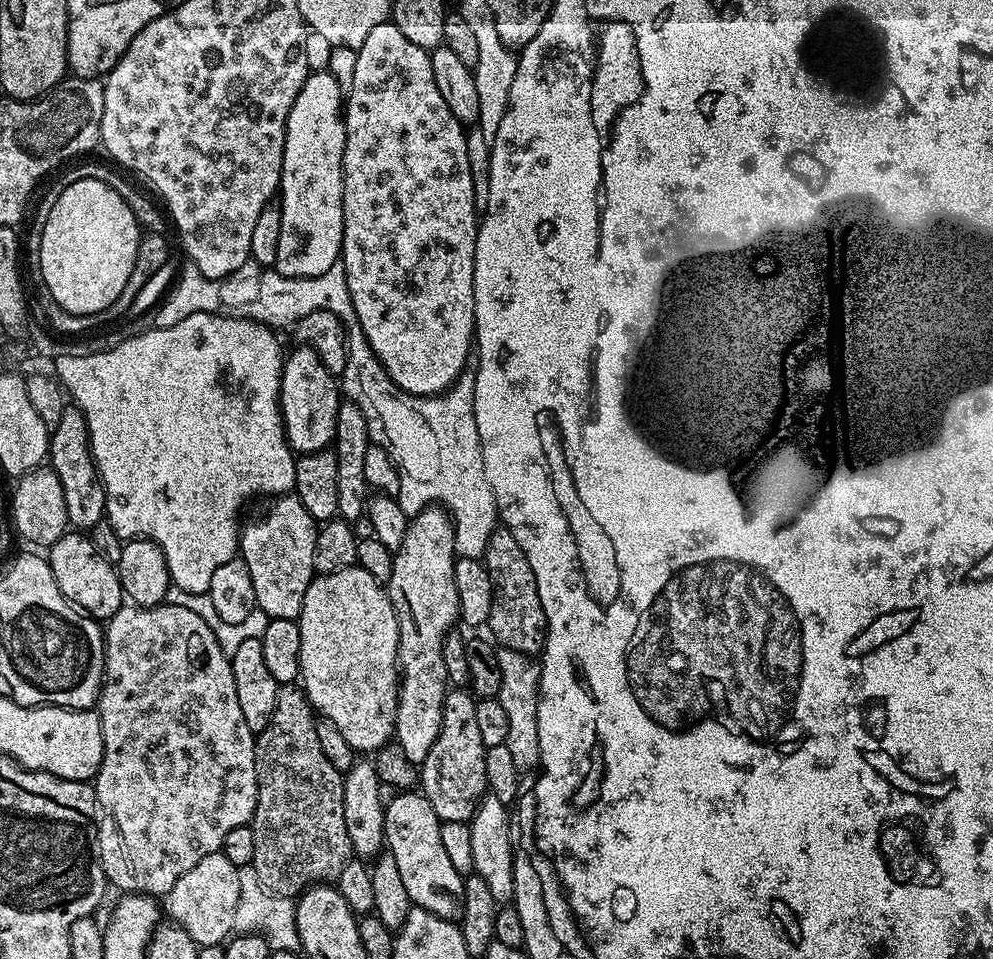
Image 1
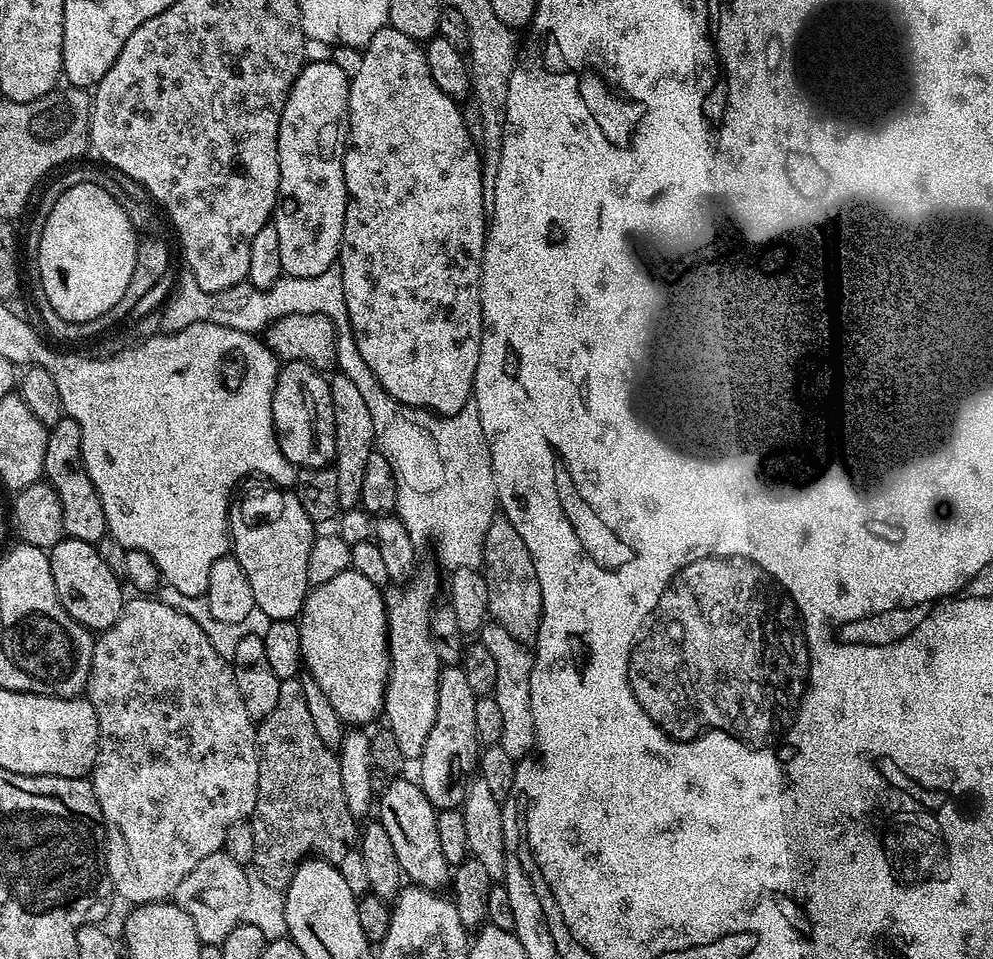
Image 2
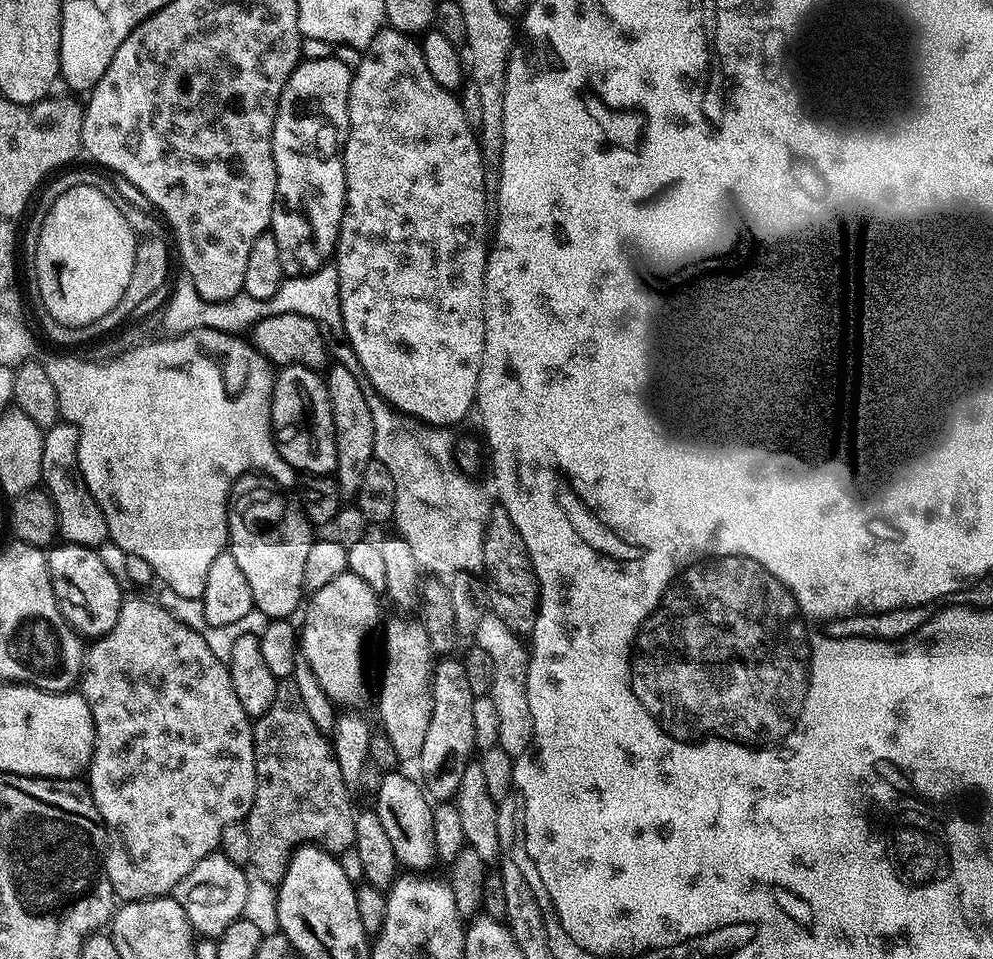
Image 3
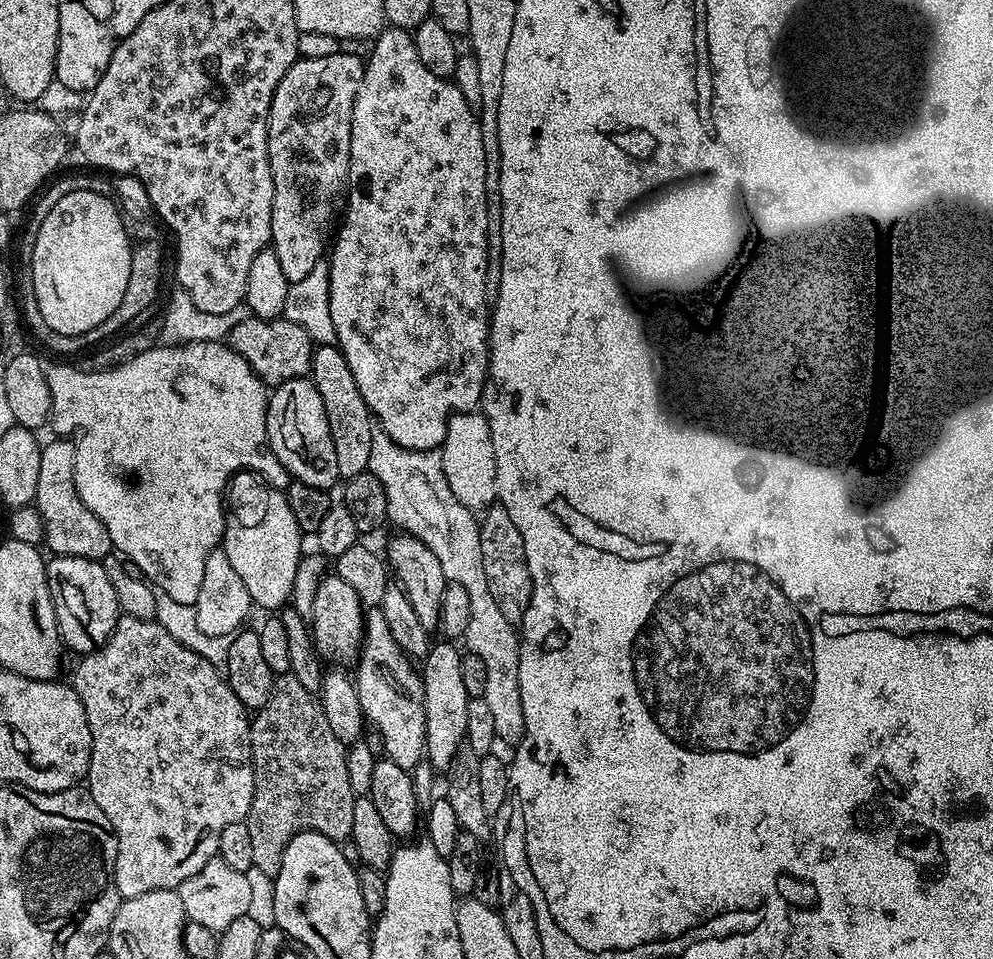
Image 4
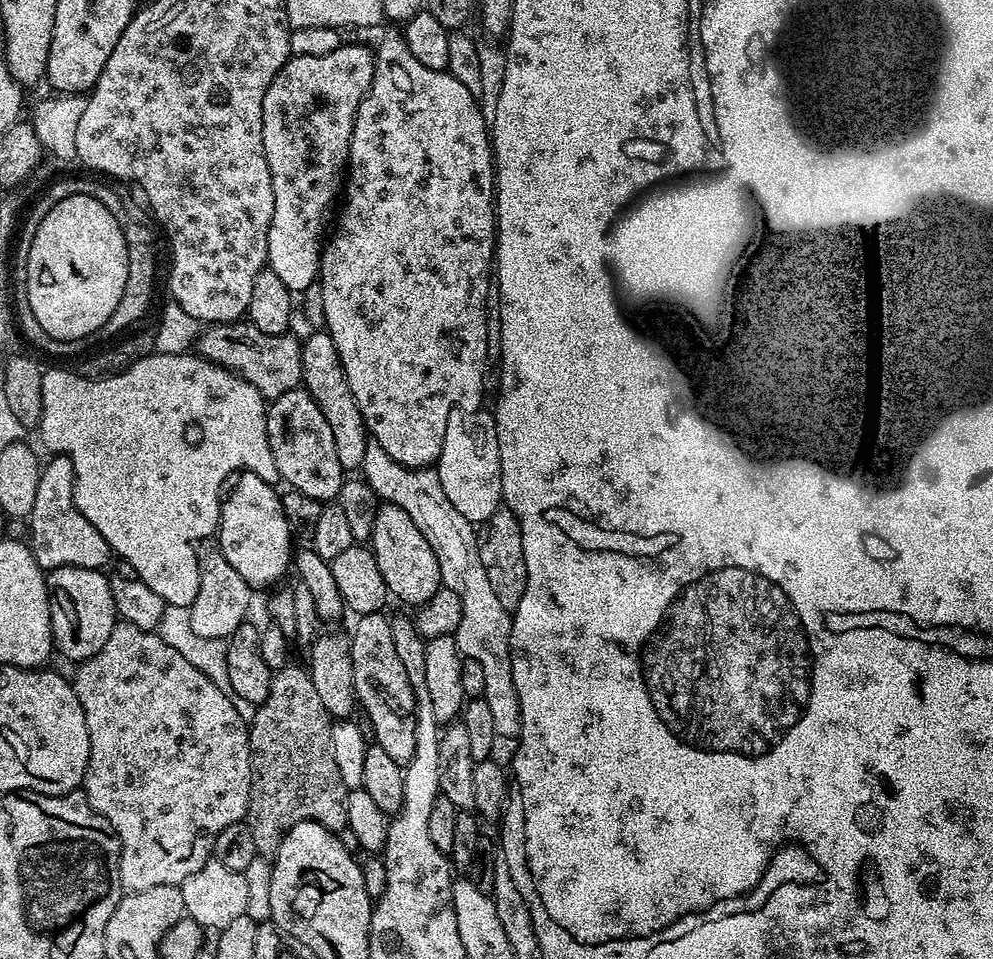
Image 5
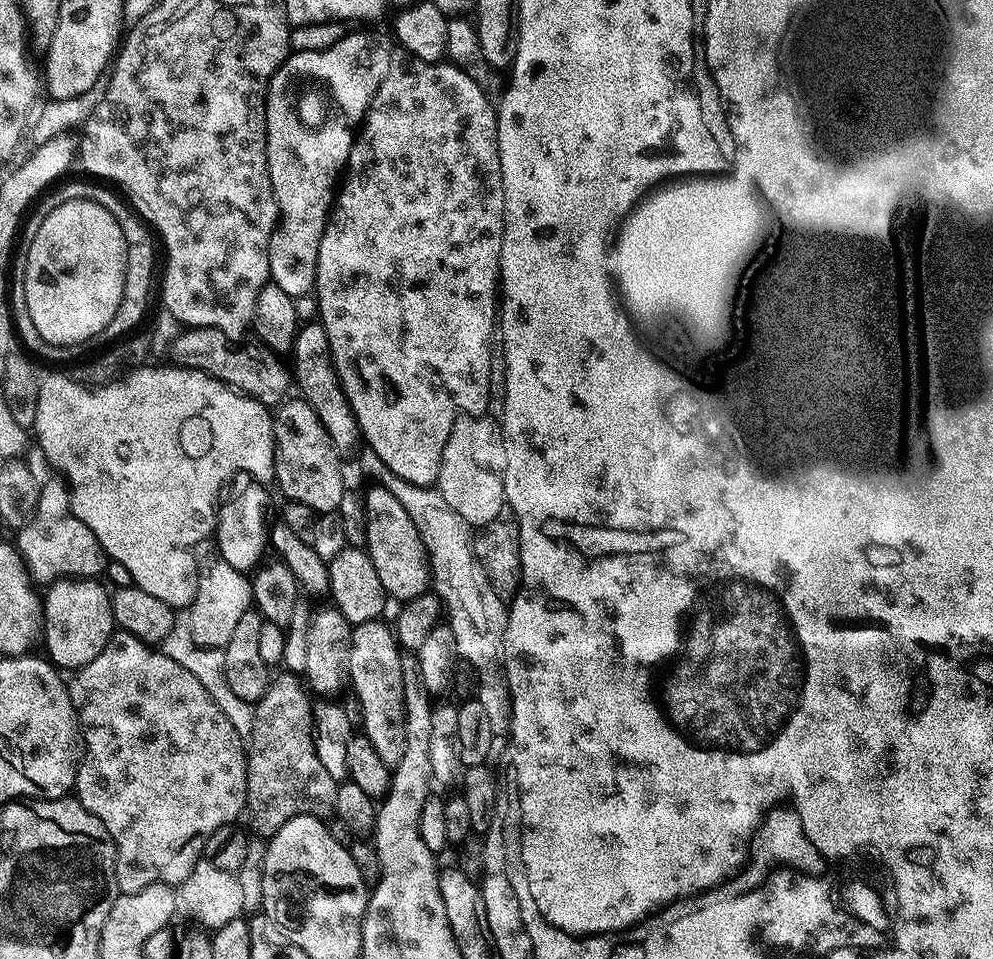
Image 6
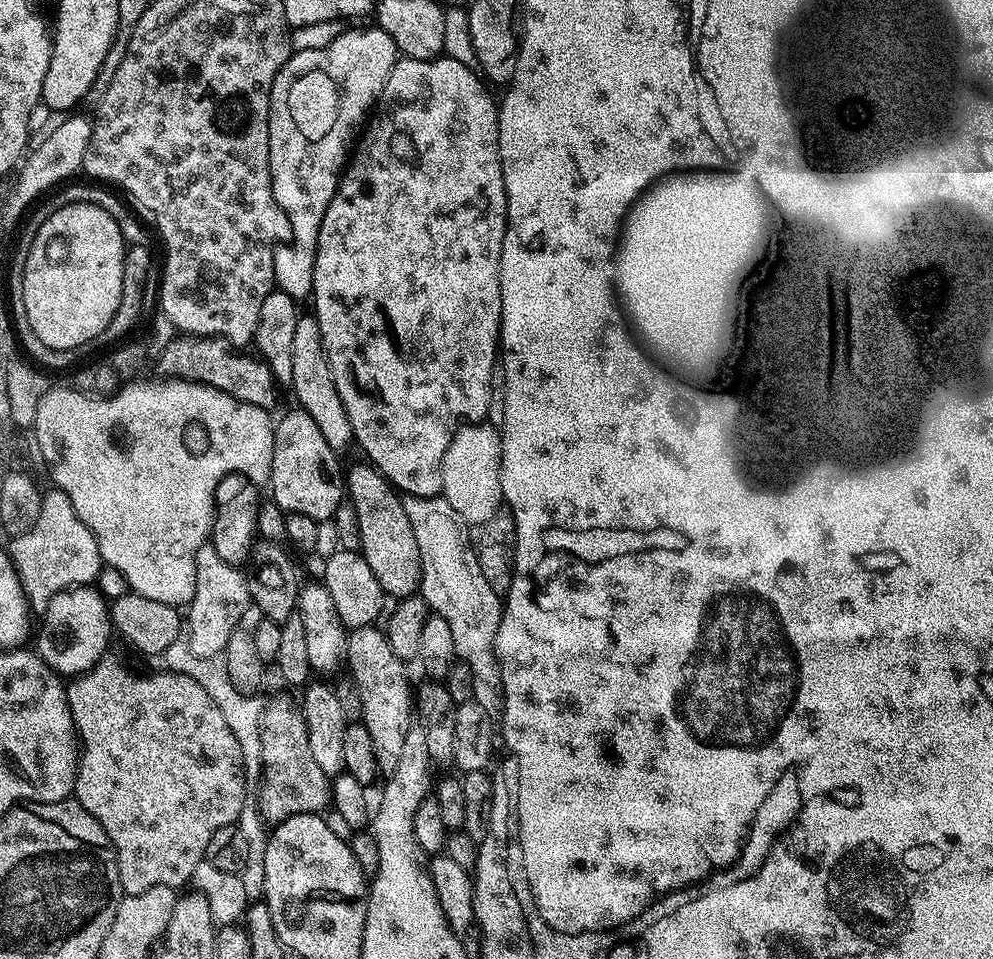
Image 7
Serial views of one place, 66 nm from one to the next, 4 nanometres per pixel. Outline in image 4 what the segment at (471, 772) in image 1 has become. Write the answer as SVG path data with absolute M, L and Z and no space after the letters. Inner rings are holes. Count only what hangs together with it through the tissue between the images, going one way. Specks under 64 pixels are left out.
M452 642L433 643L422 661L424 713L426 714L426 760L433 769L451 769L465 743L466 706L469 696L462 680L462 652ZM424 667L424 668L423 668Z

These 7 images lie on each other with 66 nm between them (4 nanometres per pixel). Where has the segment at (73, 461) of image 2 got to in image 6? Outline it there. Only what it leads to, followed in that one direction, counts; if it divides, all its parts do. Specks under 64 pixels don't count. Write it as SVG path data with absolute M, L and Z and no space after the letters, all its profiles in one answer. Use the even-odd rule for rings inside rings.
M45 479L41 483L34 518L25 528L15 533L16 540L14 539L29 576L37 585L42 586L65 578L96 578L106 568L106 557L98 538L94 538L94 530L90 530L86 522L73 514L72 497L67 483L63 479L55 479Z

